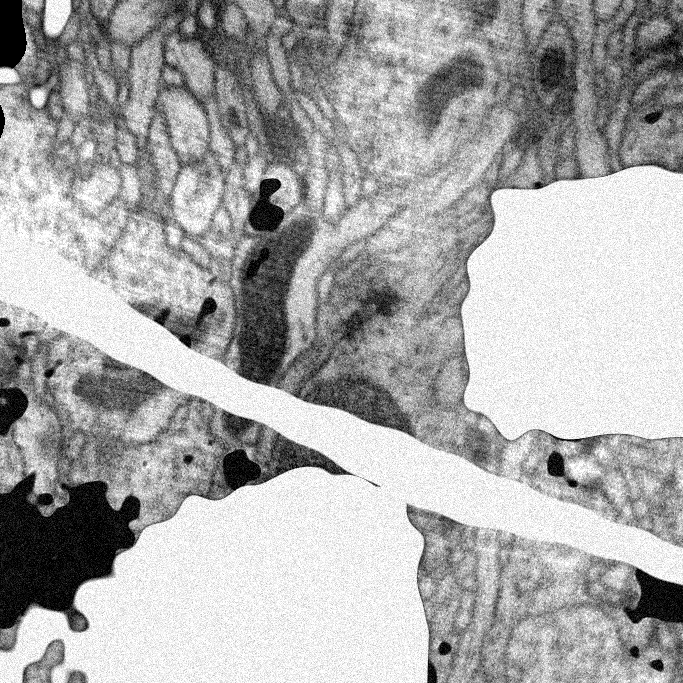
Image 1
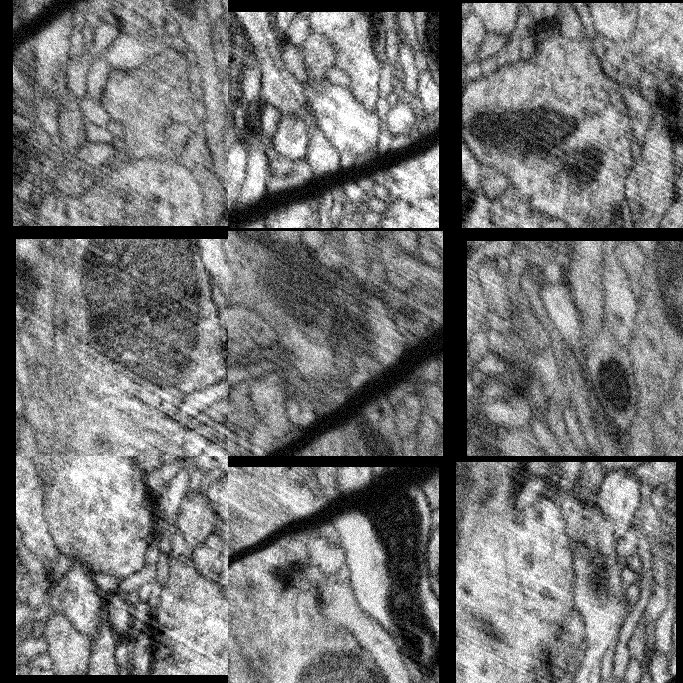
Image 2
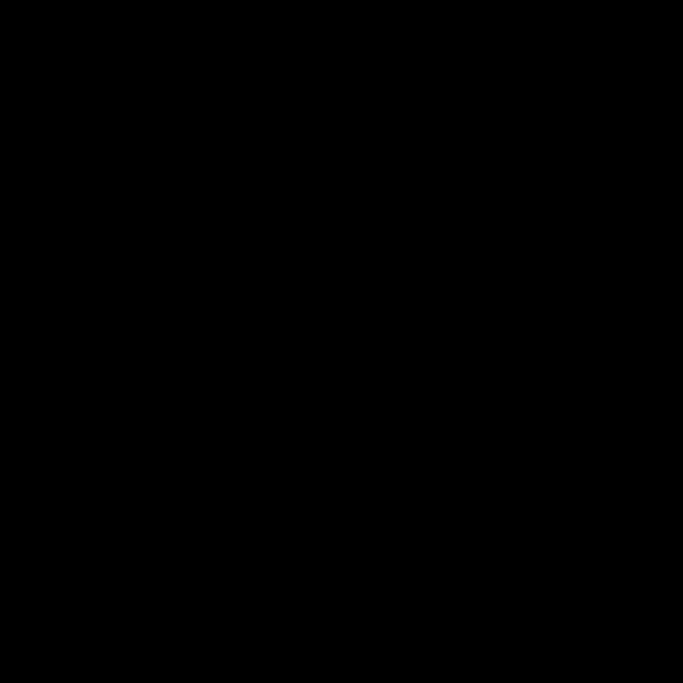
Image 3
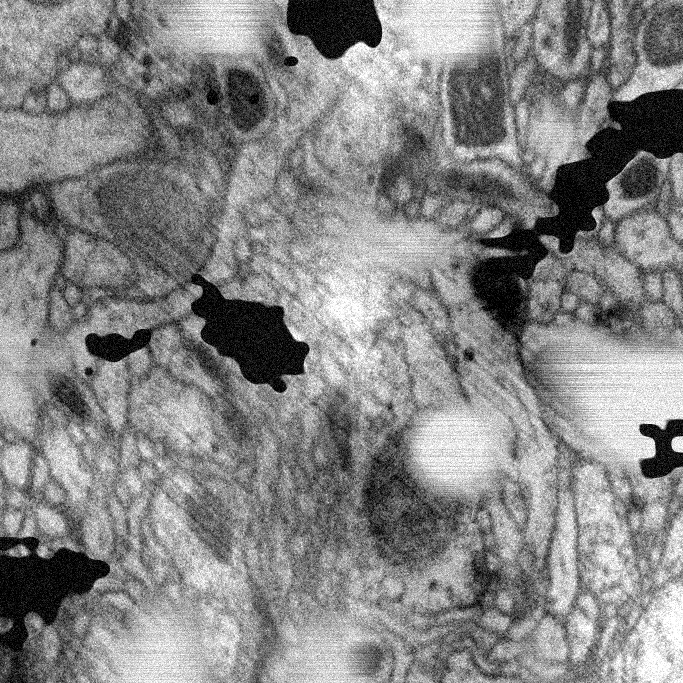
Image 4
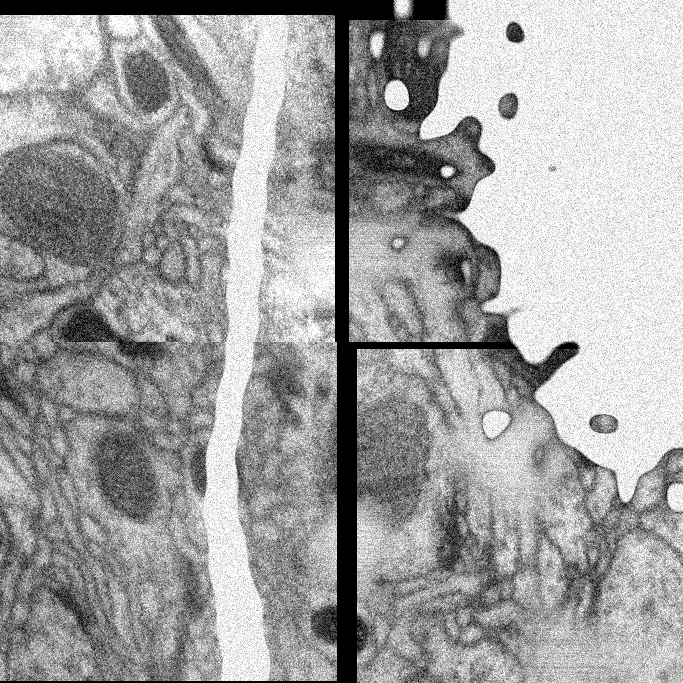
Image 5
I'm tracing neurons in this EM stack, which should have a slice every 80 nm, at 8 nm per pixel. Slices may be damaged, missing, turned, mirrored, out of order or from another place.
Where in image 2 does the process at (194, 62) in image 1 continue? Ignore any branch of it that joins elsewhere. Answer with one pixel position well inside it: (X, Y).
(293, 140)

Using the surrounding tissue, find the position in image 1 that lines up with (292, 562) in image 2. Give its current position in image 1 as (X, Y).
(382, 292)

